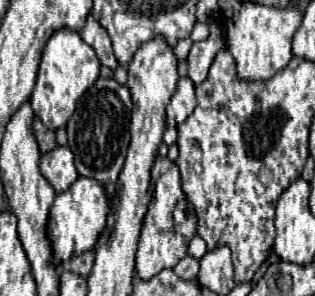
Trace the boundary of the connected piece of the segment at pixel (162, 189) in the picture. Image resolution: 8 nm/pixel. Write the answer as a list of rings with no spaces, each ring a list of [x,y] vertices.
[[[158,156],[152,168],[152,176],[156,178],[154,196],[142,224],[140,244],[136,254],[136,272],[142,280],[150,280],[152,276],[156,276],[156,272],[176,266],[186,256],[188,244],[196,236],[196,228],[198,228],[198,216],[192,202],[186,198],[182,190],[178,166],[170,158]]]

